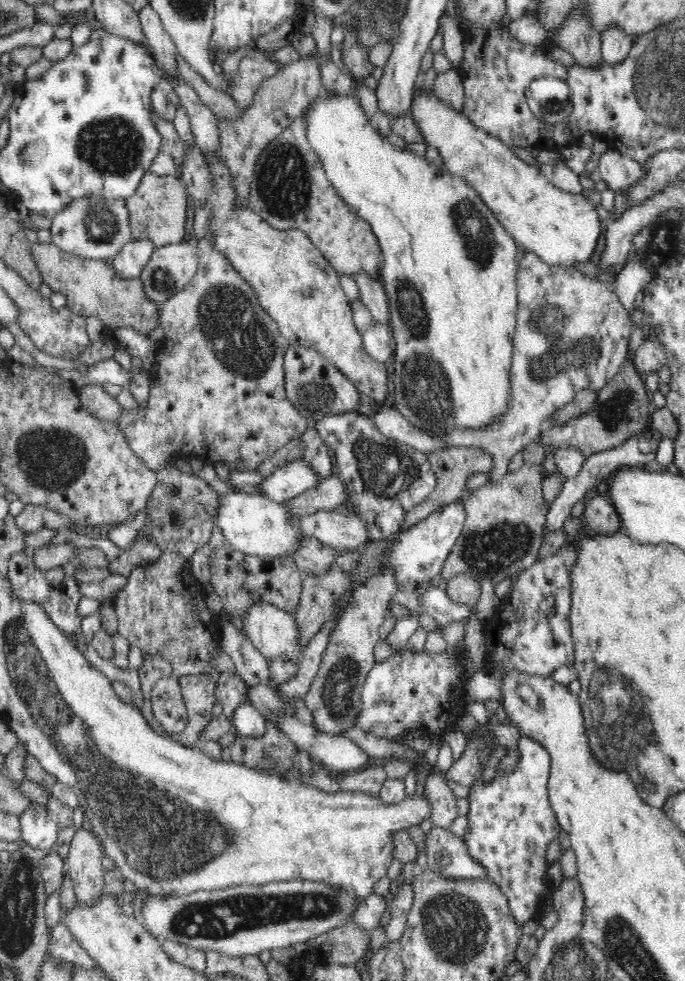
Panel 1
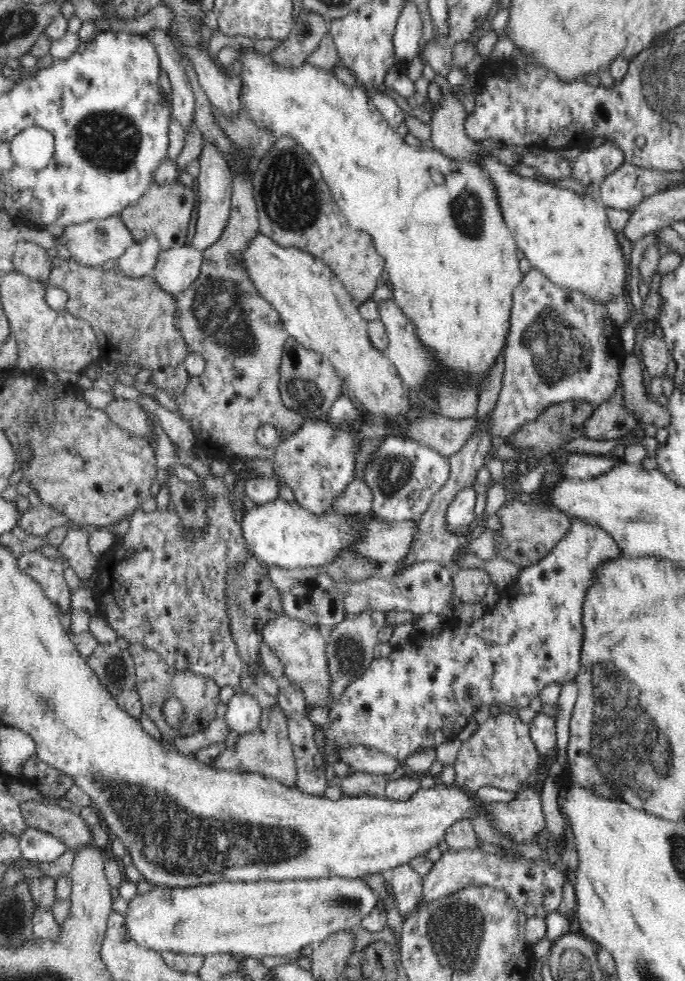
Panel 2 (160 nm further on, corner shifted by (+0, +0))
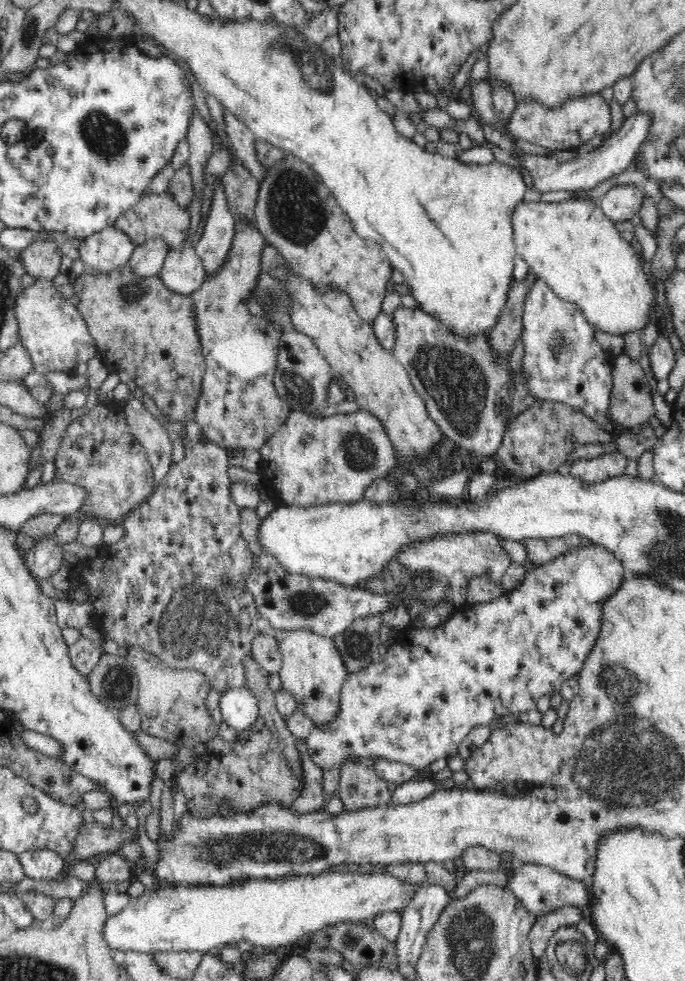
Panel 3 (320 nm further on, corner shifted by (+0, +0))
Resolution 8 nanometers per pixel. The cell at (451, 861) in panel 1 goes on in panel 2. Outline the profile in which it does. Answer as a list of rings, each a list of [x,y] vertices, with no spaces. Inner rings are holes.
[[[449,848],[441,854],[438,861],[432,864],[432,871],[423,880],[421,899],[416,908],[430,902],[431,899],[456,894],[467,887],[488,885],[508,893],[516,906],[528,917],[539,916],[546,918],[560,906],[565,886],[571,879],[570,874],[562,870],[554,861],[542,860],[513,860],[494,853],[480,851],[479,848],[470,850],[454,850]]]

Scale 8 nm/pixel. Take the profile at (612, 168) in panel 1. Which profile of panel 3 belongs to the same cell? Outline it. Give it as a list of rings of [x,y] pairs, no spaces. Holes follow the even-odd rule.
[[[628,185],[612,187],[600,202],[604,214],[614,223],[624,222],[634,218],[640,212],[638,204],[642,204],[645,197],[644,191]]]

